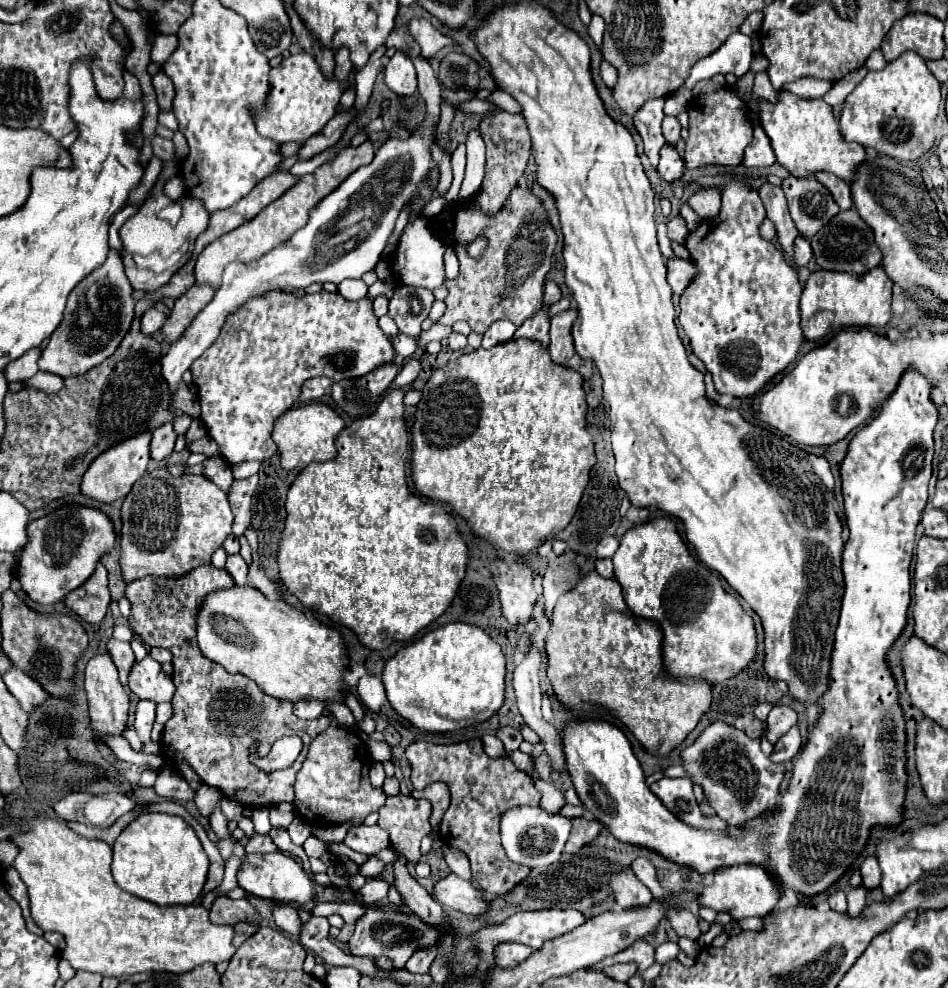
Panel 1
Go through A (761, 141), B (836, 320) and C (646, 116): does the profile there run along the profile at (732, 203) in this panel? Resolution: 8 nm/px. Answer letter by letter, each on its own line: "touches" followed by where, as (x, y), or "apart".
A: apart
B: touches (800, 312)
C: apart

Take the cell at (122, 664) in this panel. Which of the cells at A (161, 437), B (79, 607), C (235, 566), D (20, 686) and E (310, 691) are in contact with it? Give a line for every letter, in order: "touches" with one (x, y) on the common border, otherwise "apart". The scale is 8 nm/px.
A: apart
B: apart
C: apart
D: apart
E: apart

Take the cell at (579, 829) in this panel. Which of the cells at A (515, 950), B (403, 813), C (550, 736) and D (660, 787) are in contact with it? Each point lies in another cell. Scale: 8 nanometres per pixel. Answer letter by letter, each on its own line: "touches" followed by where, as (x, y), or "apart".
A: apart
B: apart
C: apart
D: apart

